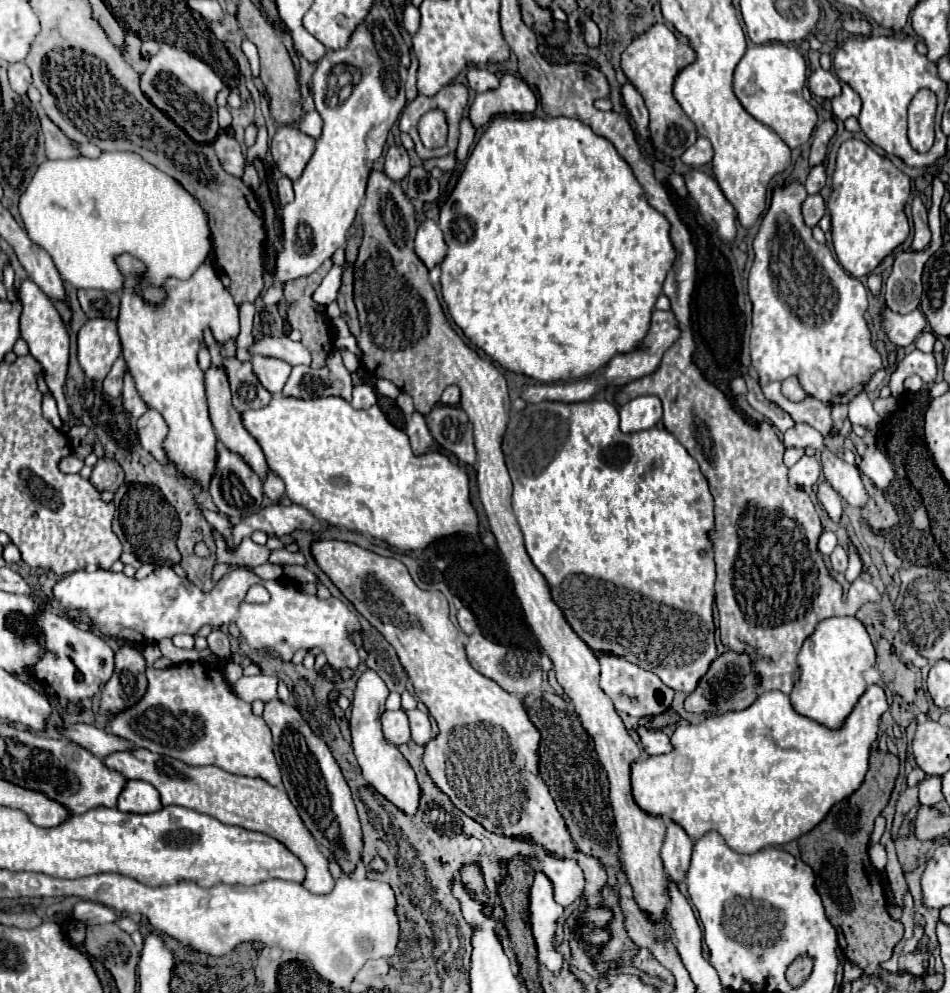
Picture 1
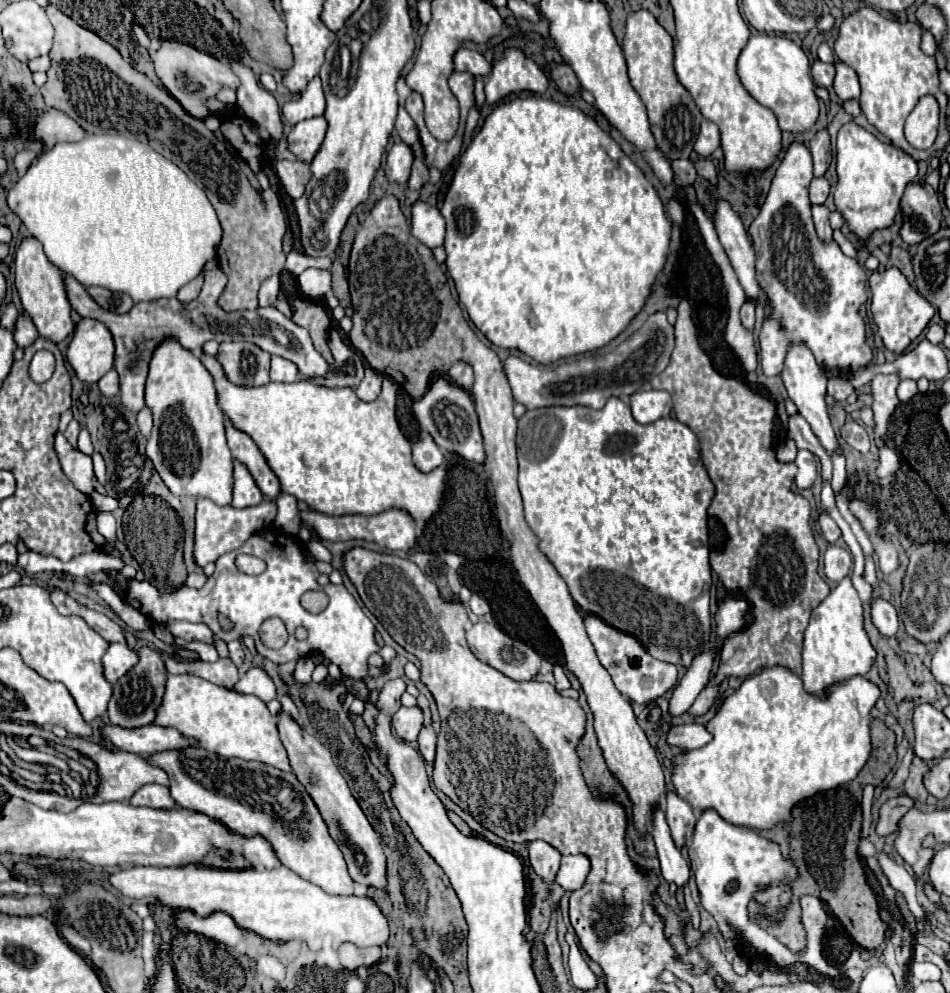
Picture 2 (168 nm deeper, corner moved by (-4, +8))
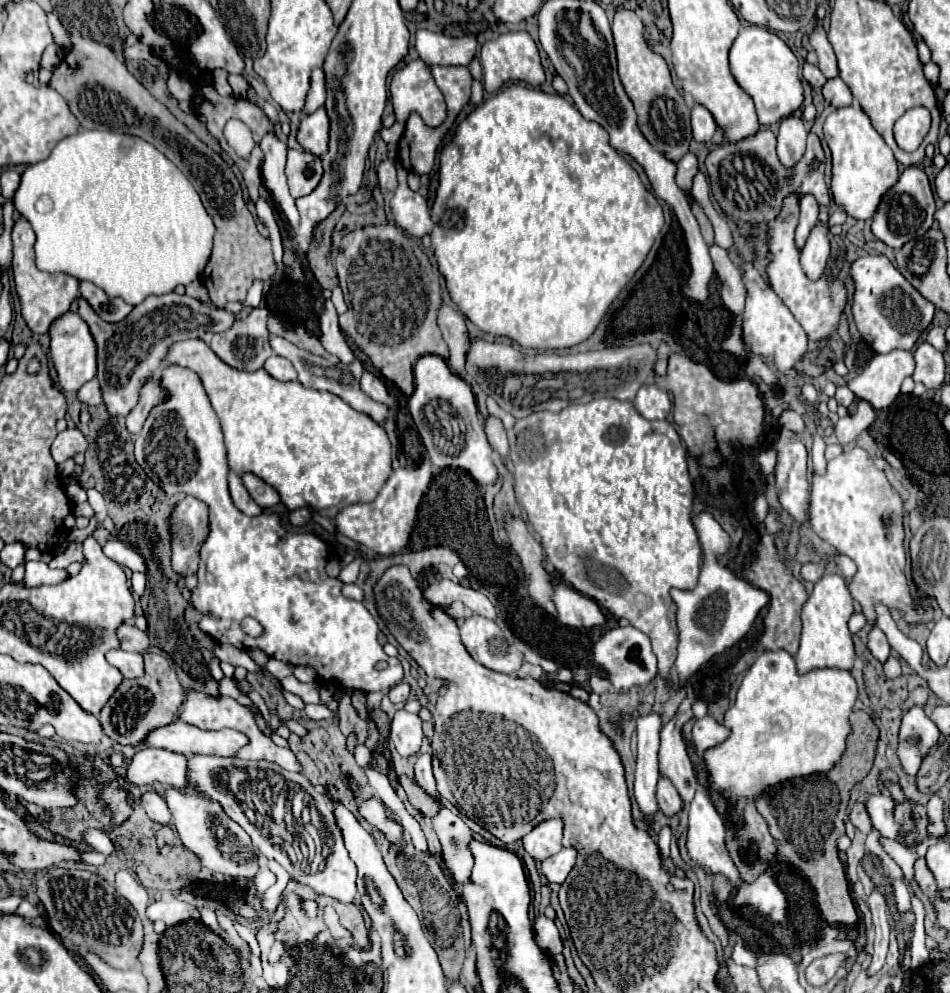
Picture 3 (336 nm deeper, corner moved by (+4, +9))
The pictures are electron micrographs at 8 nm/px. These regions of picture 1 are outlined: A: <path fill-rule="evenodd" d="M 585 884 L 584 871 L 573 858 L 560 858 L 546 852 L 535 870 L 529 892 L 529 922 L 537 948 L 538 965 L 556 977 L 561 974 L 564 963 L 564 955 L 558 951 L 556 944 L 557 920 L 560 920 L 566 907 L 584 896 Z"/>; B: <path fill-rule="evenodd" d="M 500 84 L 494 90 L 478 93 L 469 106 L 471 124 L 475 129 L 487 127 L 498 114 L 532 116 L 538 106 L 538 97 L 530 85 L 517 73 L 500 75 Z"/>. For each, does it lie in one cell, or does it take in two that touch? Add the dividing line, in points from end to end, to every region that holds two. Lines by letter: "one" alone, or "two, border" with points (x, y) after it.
A: two, border (538, 867), (551, 883), (554, 900), (563, 909)
B: one

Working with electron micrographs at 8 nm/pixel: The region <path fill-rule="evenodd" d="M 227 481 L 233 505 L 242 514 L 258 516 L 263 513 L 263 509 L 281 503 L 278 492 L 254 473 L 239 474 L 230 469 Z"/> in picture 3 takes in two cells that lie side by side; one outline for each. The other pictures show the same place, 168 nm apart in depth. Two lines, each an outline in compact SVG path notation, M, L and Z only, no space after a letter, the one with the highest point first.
M230 469L229 474L227 475L227 481L233 505L235 505L242 514L258 516L263 513L262 508L254 502L250 493L246 490L241 474L235 473L234 470Z
M242 472L241 478L246 486L246 490L248 490L254 502L257 503L262 510L272 508L277 503L281 503L278 492L268 485L268 483L264 482L264 480L260 479L260 477L254 475L254 473Z

